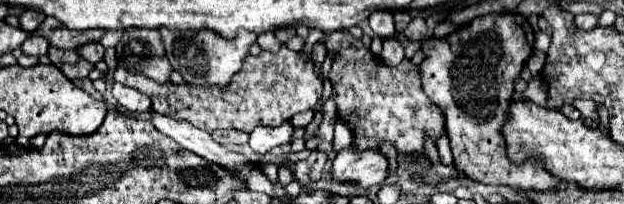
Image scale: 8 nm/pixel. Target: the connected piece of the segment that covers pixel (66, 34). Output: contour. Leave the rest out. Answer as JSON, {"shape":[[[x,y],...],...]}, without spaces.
{"shape":[[[47,17],[39,29],[35,31],[43,37],[49,39],[51,45],[59,47],[59,49],[77,49],[77,47],[83,47],[87,43],[95,43],[99,41],[105,31],[103,29],[89,29],[89,31],[75,31],[75,29],[65,29],[57,19],[53,17]]]}

